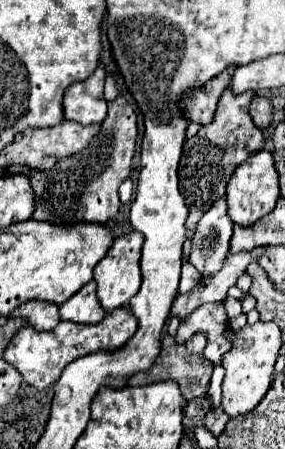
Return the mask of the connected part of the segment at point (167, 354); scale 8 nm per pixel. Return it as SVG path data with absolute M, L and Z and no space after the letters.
M195 333L187 343L183 345L177 345L175 343L175 337L171 335L165 335L163 341L161 341L161 353L157 357L157 361L153 363L151 369L147 371L141 371L141 373L135 373L133 377L127 379L127 385L135 387L135 385L149 385L149 383L157 383L157 381L175 381L179 383L179 389L181 389L181 395L185 401L191 401L195 397L203 397L207 395L207 389L209 389L209 379L211 379L211 373L213 373L213 363L203 359L203 349L205 349L205 335L203 333Z

